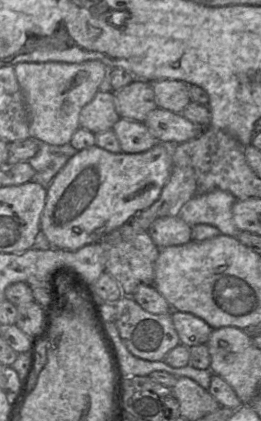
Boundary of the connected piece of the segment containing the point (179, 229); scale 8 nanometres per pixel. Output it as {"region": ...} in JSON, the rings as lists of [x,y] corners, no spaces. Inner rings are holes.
{"region":[[[179,216],[156,219],[149,227],[148,233],[159,249],[184,245],[192,240],[191,227]]]}

